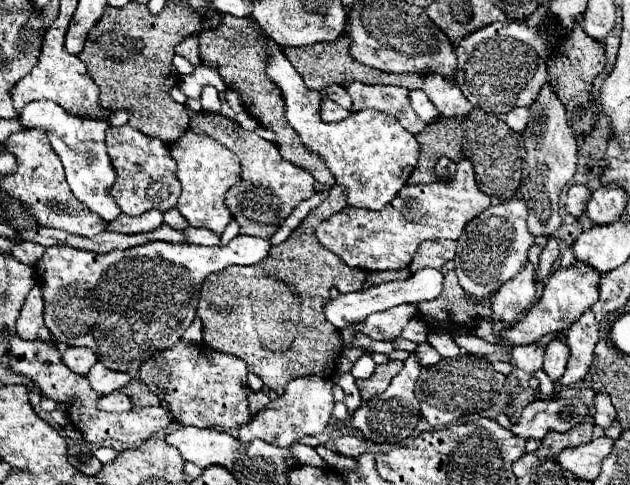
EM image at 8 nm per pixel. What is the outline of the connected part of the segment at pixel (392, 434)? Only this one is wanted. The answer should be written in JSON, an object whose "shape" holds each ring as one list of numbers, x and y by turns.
{"shape":[[411,352,409,358,405,360,405,368,391,380,389,388,383,394,375,396,373,400,369,400,357,408,357,412,353,414,353,428,361,430,365,434,365,438,371,442,397,444,397,442,409,438,421,416,419,400,415,398,415,380,419,378,421,368,423,366,417,358,417,352]]}

